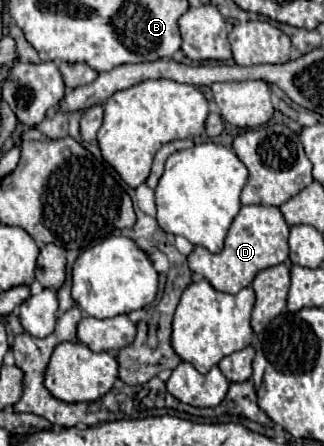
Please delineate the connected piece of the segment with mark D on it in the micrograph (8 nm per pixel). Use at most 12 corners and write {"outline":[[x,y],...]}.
{"outline":[[242,206],[224,250],[196,246],[190,270],[236,294],[288,258],[276,206]]}

